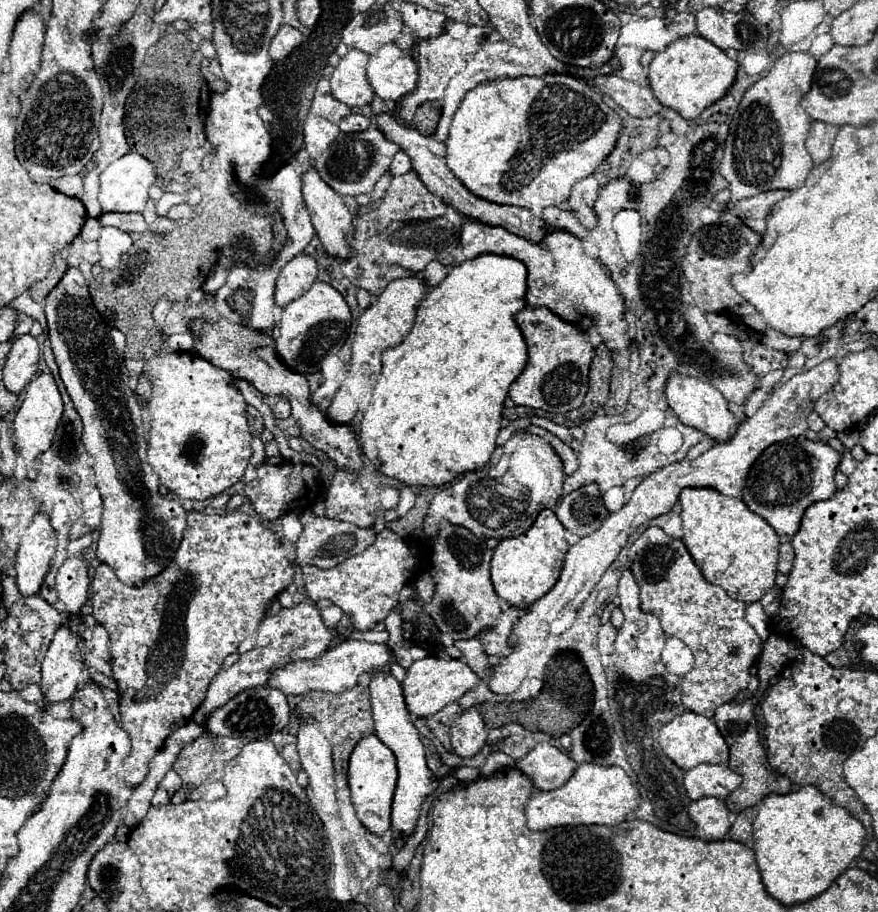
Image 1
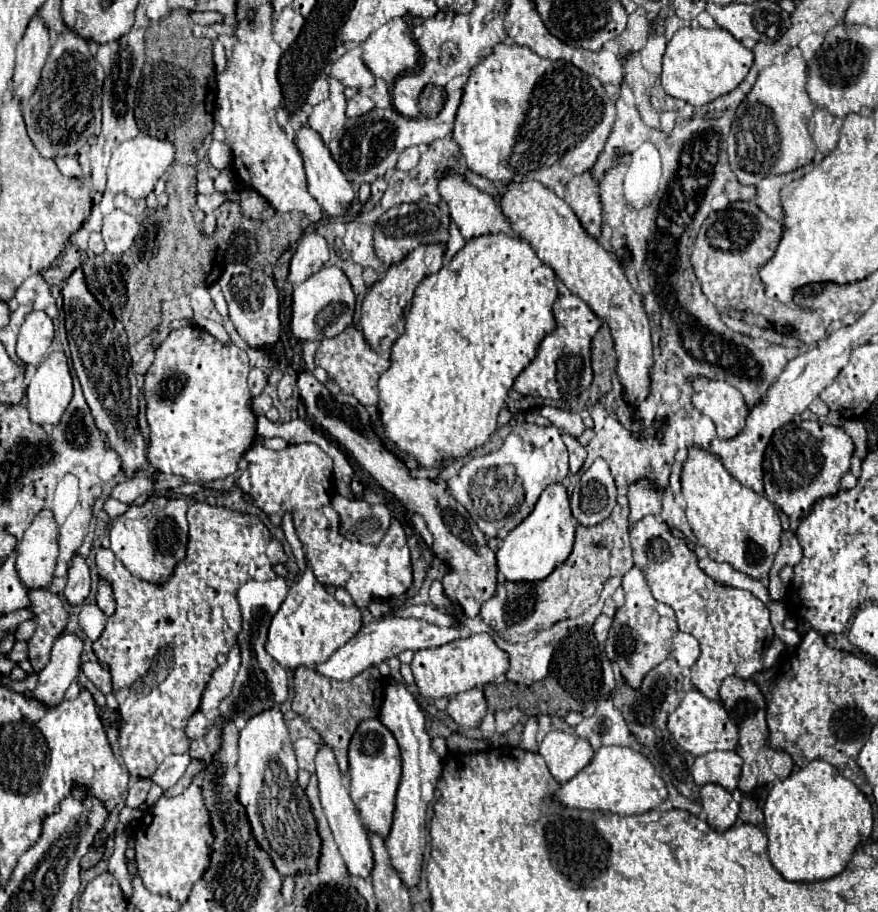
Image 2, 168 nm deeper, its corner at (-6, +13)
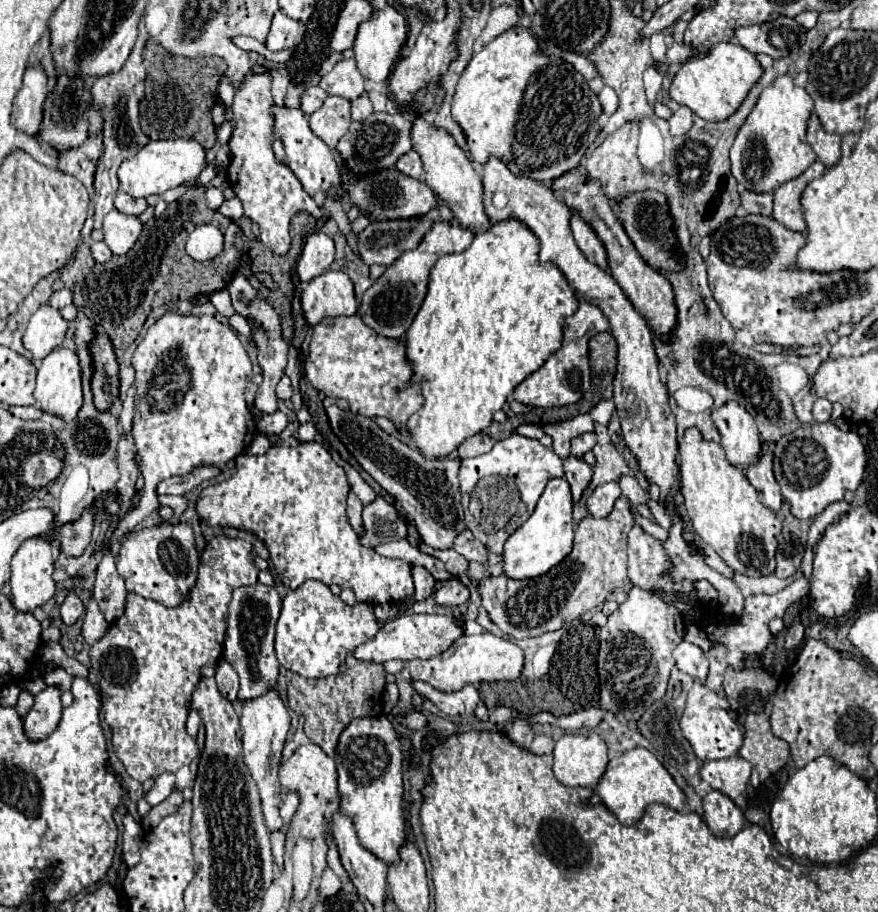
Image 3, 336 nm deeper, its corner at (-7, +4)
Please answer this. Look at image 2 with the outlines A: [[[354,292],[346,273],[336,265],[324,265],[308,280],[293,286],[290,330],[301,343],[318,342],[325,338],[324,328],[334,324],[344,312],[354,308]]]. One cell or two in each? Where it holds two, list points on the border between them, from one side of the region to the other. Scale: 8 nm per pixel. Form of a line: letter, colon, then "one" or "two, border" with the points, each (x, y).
A: one

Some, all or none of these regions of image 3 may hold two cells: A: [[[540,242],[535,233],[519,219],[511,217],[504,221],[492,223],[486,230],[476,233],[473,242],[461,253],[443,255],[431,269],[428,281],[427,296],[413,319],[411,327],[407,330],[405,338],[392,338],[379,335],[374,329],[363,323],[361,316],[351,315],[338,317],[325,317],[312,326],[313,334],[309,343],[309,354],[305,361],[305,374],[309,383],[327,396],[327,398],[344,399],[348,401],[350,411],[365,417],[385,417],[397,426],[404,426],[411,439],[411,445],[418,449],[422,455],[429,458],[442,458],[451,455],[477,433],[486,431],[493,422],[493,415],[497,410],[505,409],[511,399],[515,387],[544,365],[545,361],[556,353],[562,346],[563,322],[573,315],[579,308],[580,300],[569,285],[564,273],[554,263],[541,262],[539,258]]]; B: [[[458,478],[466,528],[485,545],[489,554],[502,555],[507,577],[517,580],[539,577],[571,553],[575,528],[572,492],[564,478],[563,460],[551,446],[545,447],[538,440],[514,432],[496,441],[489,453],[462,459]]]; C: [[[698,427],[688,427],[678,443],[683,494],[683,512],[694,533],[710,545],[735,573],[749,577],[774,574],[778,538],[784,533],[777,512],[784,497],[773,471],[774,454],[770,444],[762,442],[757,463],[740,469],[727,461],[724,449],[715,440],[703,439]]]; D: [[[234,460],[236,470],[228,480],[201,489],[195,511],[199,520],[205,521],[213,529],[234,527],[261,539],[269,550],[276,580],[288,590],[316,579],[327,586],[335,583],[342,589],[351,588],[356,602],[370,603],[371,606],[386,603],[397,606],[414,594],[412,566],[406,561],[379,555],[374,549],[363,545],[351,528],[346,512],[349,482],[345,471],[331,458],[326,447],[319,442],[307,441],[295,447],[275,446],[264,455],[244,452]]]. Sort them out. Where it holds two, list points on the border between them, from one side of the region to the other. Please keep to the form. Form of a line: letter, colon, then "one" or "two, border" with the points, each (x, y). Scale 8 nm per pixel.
A: two, border (405, 338), (406, 358), (412, 367), (413, 377), (421, 383), (423, 404), (404, 425)
B: two, border (563, 476), (554, 476), (544, 486), (529, 516), (504, 541), (502, 554)
C: two, border (741, 469), (756, 491), (758, 498), (776, 514)
D: one

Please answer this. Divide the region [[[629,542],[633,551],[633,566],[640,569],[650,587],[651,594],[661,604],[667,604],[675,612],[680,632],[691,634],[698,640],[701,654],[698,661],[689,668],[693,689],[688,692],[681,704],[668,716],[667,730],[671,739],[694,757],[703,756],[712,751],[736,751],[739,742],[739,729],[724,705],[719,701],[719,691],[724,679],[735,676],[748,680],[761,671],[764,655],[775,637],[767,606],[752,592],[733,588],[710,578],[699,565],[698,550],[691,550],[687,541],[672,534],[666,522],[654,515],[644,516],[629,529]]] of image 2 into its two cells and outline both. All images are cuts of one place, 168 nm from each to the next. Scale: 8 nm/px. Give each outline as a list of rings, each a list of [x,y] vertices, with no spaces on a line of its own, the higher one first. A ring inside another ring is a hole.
[[[654,515],[644,516],[629,529],[633,566],[640,569],[651,594],[675,612],[680,632],[698,640],[701,654],[689,668],[693,689],[709,700],[719,701],[724,679],[735,676],[748,680],[761,671],[764,655],[775,637],[767,606],[752,592],[733,588],[710,578],[699,565],[698,550],[691,550],[687,541],[672,534],[666,522]]]
[[[695,689],[688,692],[678,708],[669,714],[667,730],[671,739],[694,757],[712,751],[736,751],[739,742],[739,729],[721,701],[709,700]]]

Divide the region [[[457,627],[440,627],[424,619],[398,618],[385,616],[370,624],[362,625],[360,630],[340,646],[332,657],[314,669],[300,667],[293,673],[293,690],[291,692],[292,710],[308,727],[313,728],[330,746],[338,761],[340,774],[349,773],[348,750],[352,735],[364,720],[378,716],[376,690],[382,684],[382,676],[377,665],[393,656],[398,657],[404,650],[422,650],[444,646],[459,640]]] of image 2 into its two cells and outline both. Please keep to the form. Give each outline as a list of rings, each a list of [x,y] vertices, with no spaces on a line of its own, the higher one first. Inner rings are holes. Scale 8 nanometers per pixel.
[[[386,615],[366,624],[366,626],[362,625],[353,638],[340,646],[326,662],[316,665],[314,670],[321,676],[331,678],[334,681],[351,681],[363,670],[376,667],[393,656],[398,657],[404,650],[418,651],[444,646],[444,644],[459,640],[460,636],[462,634],[457,627],[440,627],[436,624],[430,624],[424,619],[398,618]]]
[[[305,667],[297,668],[293,673],[292,710],[332,748],[340,774],[349,773],[348,750],[358,725],[374,716],[379,717],[376,690],[384,680],[380,674],[377,667],[371,667],[363,670],[351,681],[334,681],[321,676],[314,669]]]

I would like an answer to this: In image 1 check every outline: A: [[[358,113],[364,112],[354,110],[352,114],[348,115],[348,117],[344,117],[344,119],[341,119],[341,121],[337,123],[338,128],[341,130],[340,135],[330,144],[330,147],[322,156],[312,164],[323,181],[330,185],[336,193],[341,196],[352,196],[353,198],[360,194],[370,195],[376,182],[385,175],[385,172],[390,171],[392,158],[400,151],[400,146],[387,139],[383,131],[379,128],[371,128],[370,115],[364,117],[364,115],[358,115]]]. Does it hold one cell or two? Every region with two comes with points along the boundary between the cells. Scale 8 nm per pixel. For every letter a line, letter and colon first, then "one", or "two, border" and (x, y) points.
A: two, border (370, 128), (363, 128), (348, 133), (341, 132)

